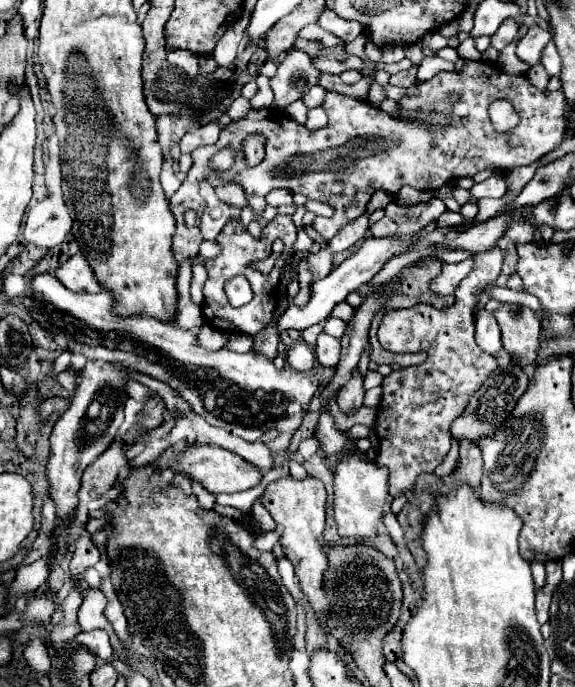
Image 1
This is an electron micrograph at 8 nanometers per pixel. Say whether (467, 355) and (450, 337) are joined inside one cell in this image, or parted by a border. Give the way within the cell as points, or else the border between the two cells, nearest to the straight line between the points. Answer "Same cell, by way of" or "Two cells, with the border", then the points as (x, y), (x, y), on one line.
Same cell, by way of (459, 346)

